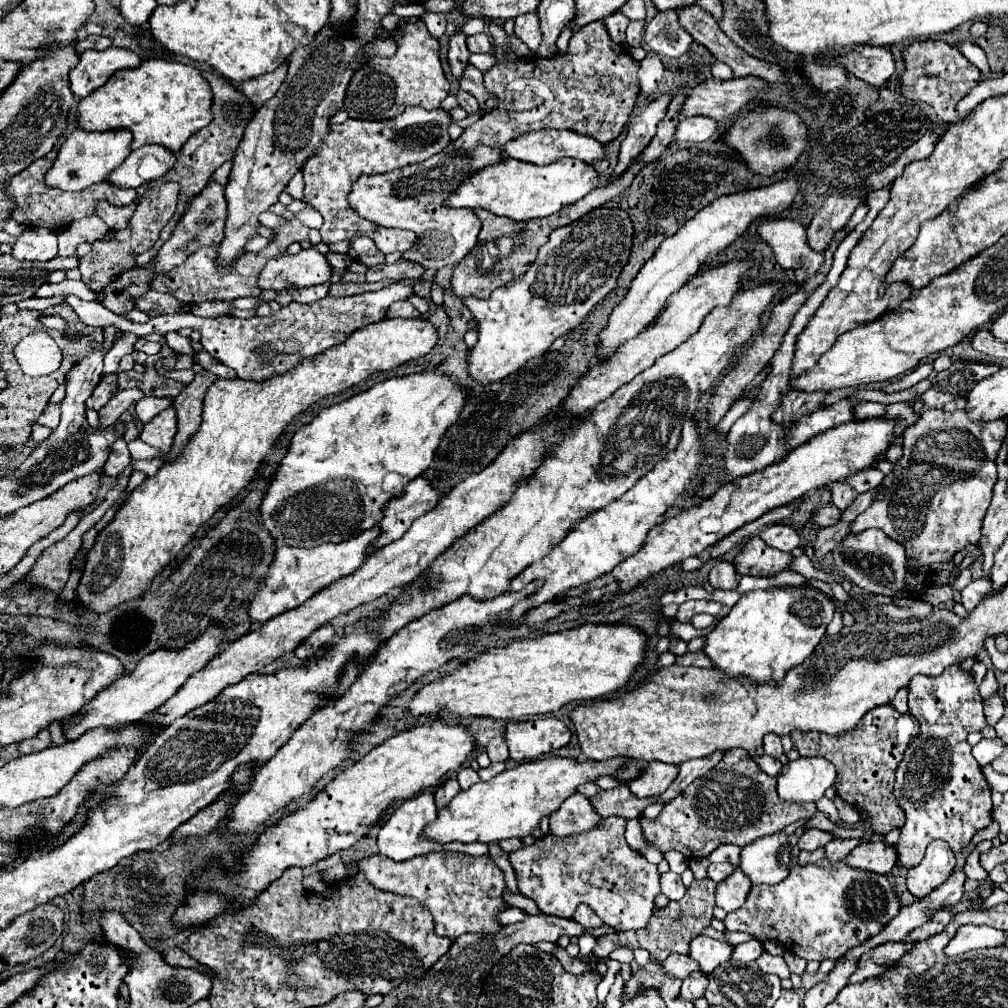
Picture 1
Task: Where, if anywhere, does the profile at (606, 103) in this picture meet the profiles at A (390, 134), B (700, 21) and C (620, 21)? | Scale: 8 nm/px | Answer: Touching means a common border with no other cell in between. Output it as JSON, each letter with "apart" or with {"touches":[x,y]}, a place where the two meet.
{"A":{"touches":[382,173]},"B":"apart","C":{"touches":[611,37]}}

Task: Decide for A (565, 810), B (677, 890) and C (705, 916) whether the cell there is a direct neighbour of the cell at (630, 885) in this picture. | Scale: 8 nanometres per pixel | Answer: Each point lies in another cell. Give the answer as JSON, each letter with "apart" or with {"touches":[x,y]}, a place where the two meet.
{"A":{"touches":[576,833]},"B":{"touches":[660,883]},"C":{"touches":[637,928]}}

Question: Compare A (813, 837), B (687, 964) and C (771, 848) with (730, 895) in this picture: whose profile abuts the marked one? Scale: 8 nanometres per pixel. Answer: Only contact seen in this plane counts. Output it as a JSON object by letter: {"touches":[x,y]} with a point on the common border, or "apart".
{"A":"apart","B":"apart","C":{"touches":[746,875]}}

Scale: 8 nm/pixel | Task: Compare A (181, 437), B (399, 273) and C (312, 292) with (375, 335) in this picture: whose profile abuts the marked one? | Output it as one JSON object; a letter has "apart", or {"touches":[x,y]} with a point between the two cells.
{"A":{"touches":[199,424]},"B":"apart","C":"apart"}

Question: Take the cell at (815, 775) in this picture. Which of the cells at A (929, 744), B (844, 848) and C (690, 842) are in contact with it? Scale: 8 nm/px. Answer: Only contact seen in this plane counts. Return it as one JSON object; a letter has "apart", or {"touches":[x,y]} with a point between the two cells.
{"A":"apart","B":"apart","C":{"touches":[788,801]}}

